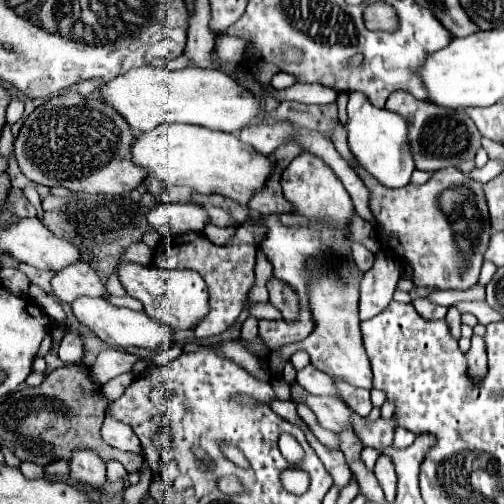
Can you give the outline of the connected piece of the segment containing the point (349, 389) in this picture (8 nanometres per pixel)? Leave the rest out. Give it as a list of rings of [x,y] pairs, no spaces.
[[[334,381],[334,387],[338,389],[338,393],[342,395],[342,399],[362,417],[366,417],[372,411],[372,403],[370,403],[370,391],[366,389],[356,389],[348,383],[342,381]]]

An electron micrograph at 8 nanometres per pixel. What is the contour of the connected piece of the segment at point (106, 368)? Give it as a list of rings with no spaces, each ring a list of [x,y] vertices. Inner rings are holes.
[[[106,349],[106,351],[102,351],[98,355],[96,363],[92,365],[92,377],[96,379],[96,383],[104,385],[112,377],[130,371],[132,369],[132,363],[136,363],[136,359],[140,359],[140,357],[138,355],[132,355],[132,353],[126,353],[126,351]]]

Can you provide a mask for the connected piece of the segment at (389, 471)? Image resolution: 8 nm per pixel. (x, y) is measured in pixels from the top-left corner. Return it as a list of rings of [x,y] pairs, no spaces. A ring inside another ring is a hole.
[[[378,457],[376,467],[374,467],[374,475],[376,475],[380,487],[386,493],[386,501],[394,503],[394,495],[396,495],[396,473],[394,473],[392,461],[388,457]]]

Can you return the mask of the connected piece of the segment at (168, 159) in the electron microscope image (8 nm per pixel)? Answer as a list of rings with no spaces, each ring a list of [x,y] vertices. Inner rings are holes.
[[[184,123],[160,125],[148,133],[140,133],[132,141],[130,153],[138,167],[144,167],[164,185],[186,185],[196,193],[218,193],[242,205],[248,205],[252,193],[264,187],[272,171],[268,157],[242,143],[236,135]]]

